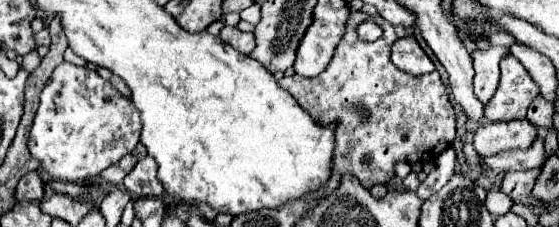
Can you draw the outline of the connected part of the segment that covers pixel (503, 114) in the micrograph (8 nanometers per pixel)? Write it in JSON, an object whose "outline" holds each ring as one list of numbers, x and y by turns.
{"outline":[[507,54,501,58,501,84,485,108,485,118,491,122,521,120,537,94,539,86,529,72,517,58]]}

